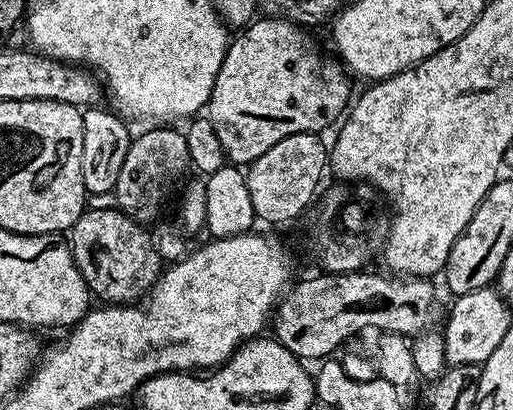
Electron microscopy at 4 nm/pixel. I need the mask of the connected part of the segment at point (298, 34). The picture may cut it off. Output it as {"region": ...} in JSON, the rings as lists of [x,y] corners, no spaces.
{"region":[[[282,16],[271,17],[275,18],[258,17],[230,41],[209,97],[207,117],[218,134],[226,159],[233,164],[254,162],[267,152],[267,148],[275,148],[275,144],[287,136],[322,132],[351,106],[350,75],[346,67],[336,57],[321,54],[320,48],[305,35],[307,33],[300,25]]]}

